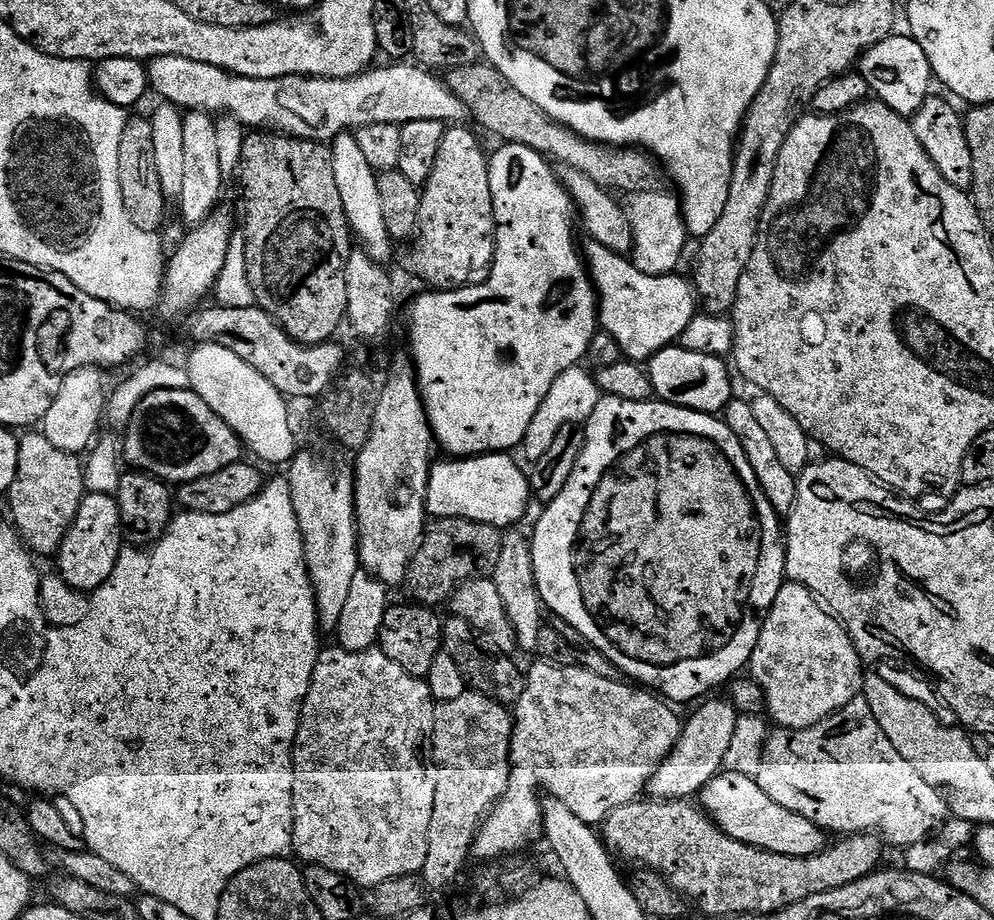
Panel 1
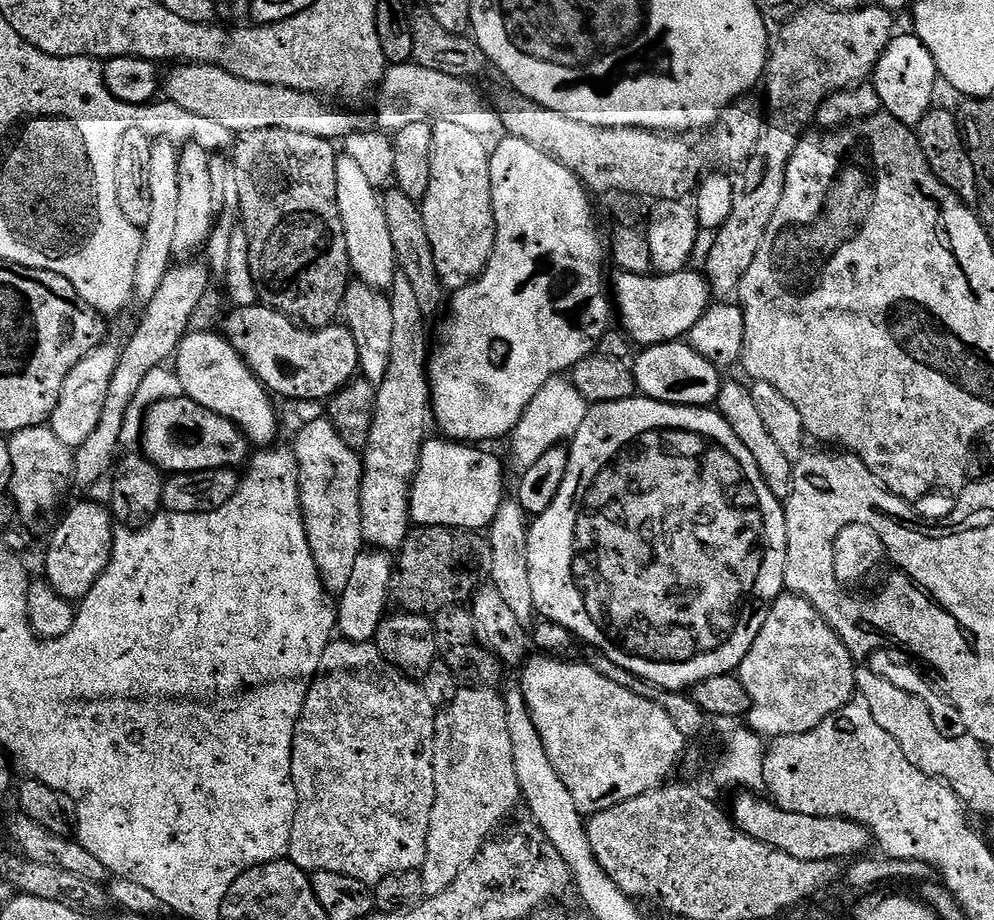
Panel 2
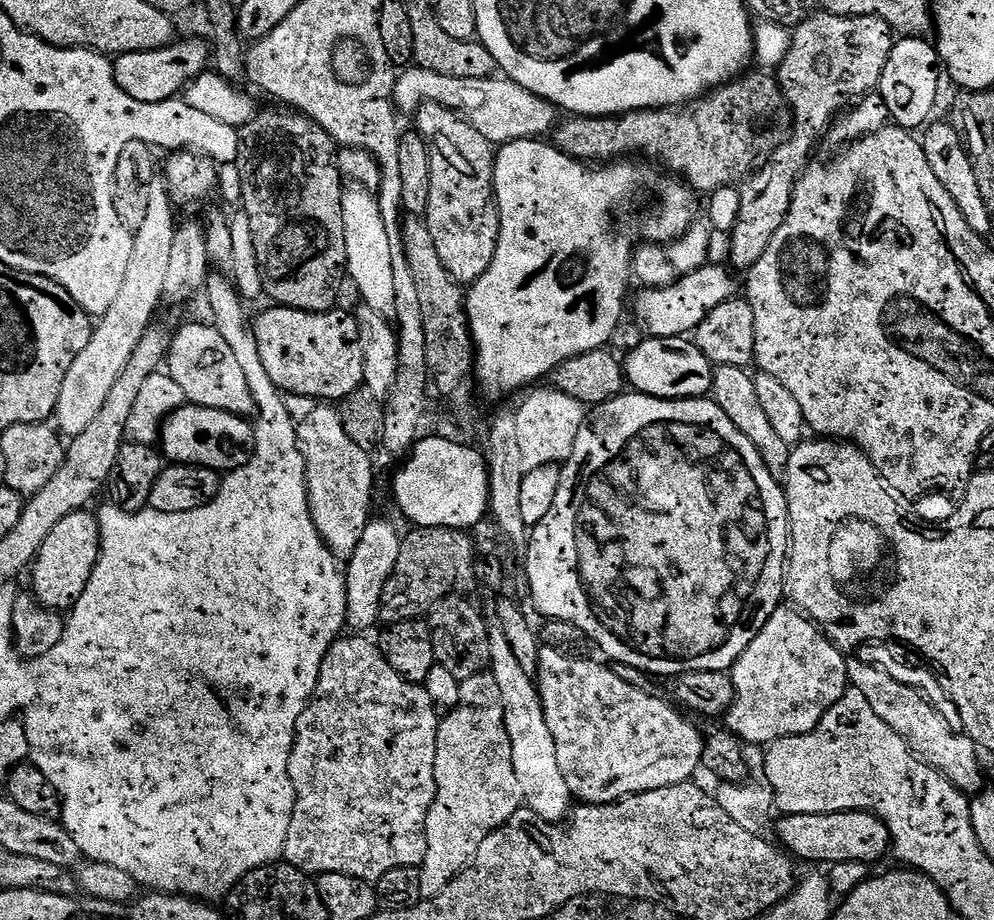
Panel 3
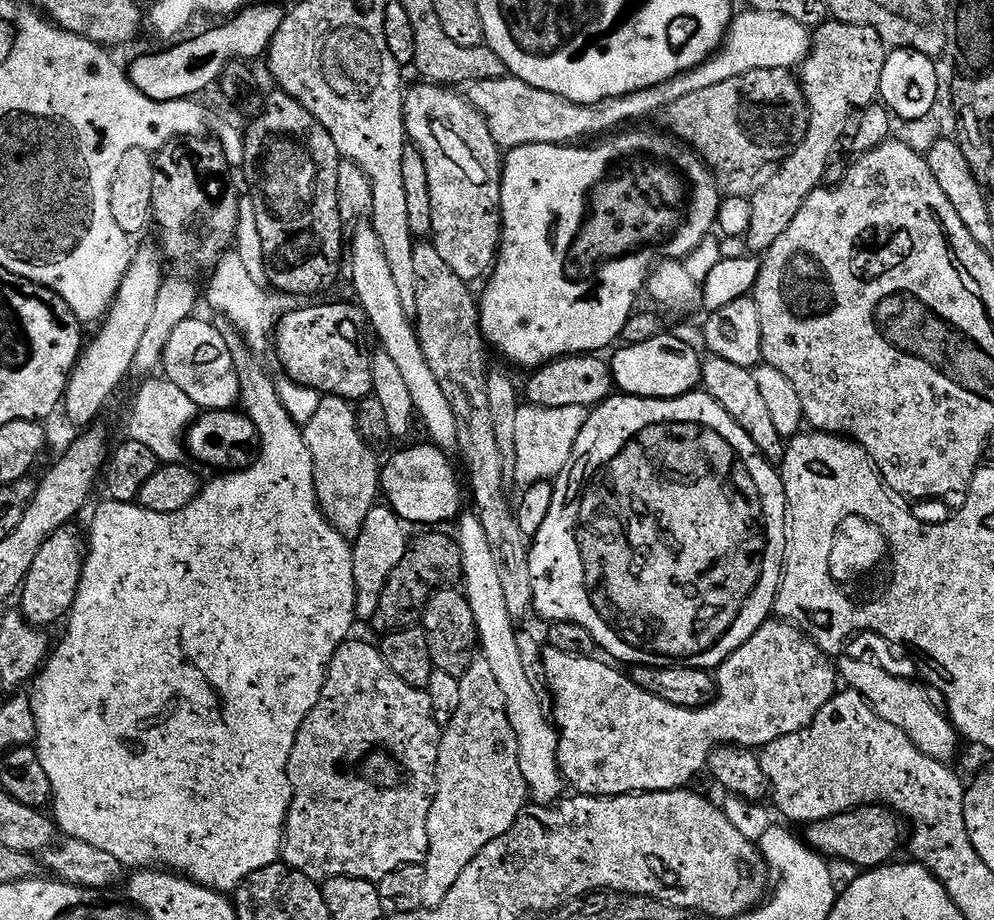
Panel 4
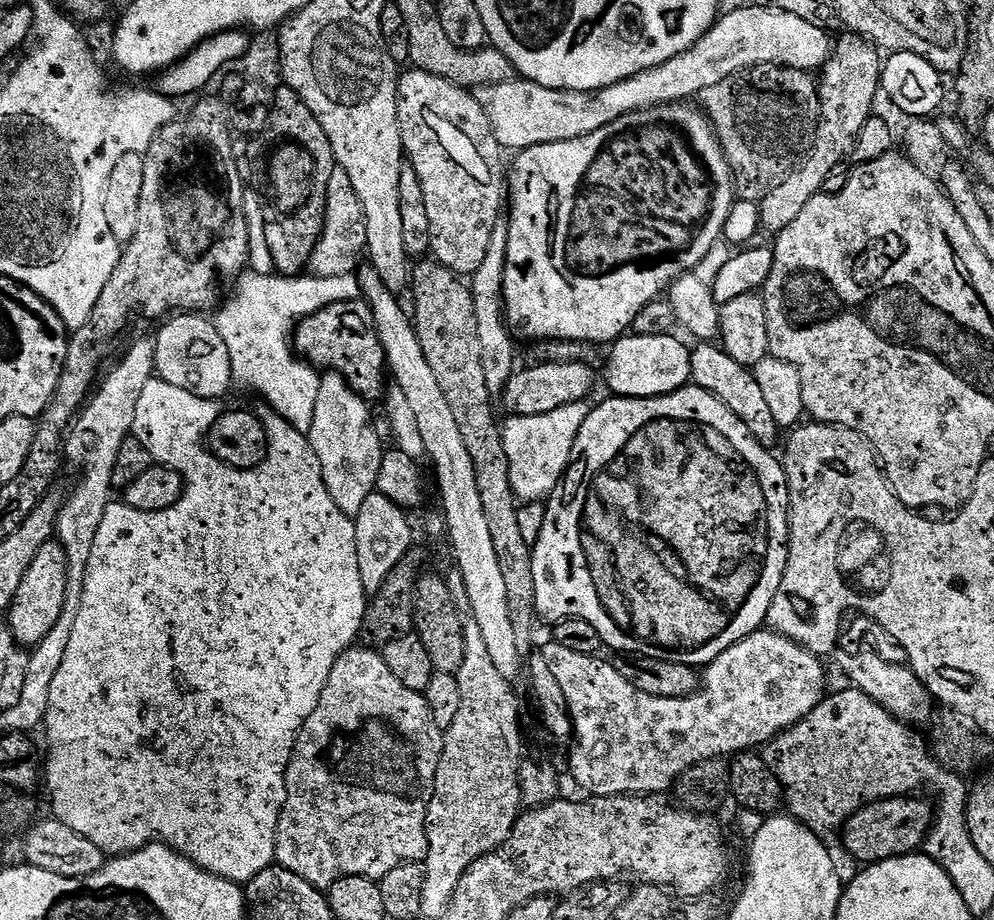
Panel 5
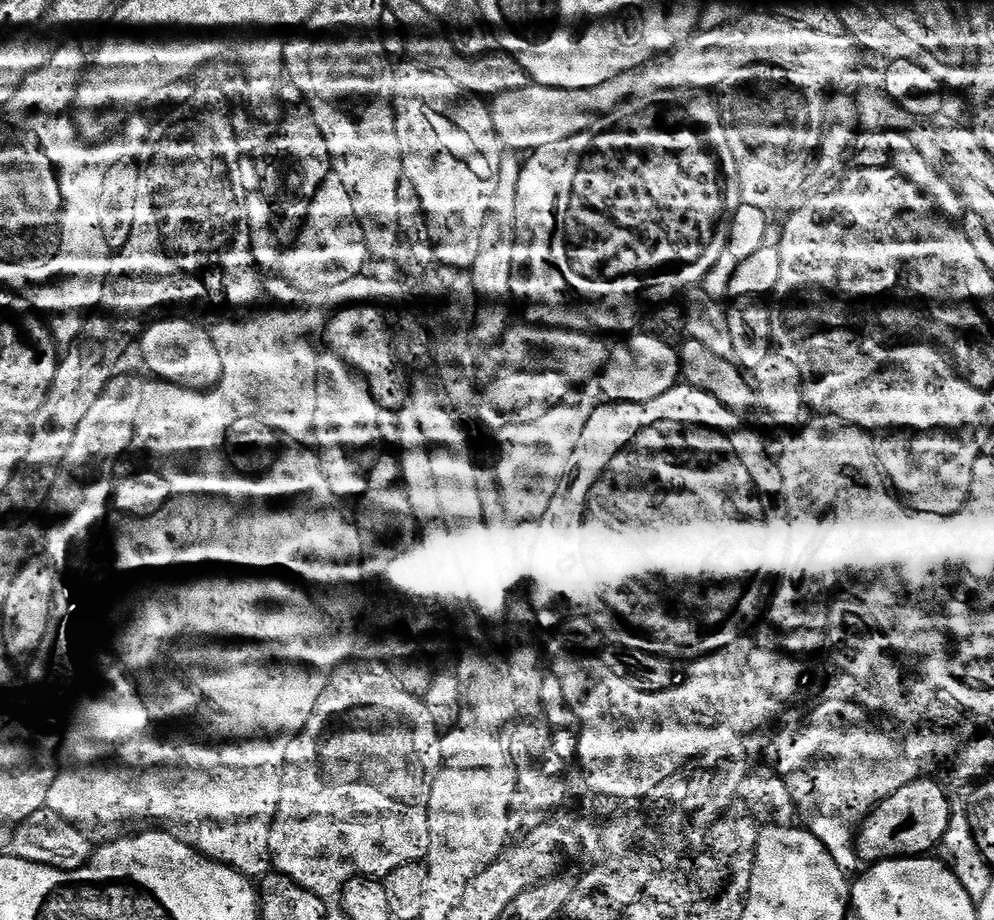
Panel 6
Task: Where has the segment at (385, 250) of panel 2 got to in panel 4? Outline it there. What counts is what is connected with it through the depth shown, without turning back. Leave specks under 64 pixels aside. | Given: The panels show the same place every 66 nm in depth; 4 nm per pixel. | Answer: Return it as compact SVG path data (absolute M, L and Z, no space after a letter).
M364 222L359 225L360 229L356 233L351 233L350 246L352 242L352 288L356 291L355 303L360 305L364 312L364 318L368 321L371 335L380 339L379 347L386 354L390 354L390 359L398 366L402 373L402 379L406 381L406 387L410 390L410 398L413 399L415 415L424 423L424 428L428 431L427 439L432 444L443 450L451 450L457 447L458 426L454 426L454 413L450 410L450 402L446 402L446 394L442 394L442 386L438 386L438 381L434 379L434 374L430 366L426 366L426 358L422 354L422 346L416 337L416 329L411 317L402 310L402 301L398 298L398 290L394 283L394 278L390 275L390 266L386 263L386 254L382 254L382 242L378 242L378 234L372 228L371 223Z

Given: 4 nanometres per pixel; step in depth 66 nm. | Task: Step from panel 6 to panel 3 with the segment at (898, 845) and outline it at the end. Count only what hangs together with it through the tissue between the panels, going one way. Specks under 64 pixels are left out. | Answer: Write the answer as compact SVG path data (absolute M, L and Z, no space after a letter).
M872 812L794 814L793 816L784 814L779 818L781 820L778 822L776 820L774 824L774 827L776 826L777 836L775 836L775 839L779 841L797 861L809 860L812 864L825 864L825 866L831 866L842 862L860 862L869 866L875 866L884 855L889 855L892 847L892 835L890 834L890 830Z

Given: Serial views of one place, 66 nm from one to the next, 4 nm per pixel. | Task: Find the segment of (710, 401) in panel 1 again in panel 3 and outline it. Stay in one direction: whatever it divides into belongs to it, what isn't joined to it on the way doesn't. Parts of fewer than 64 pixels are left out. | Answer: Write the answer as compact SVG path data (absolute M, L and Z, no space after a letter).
M653 336L646 338L638 350L627 353L626 372L629 377L640 376L639 395L659 400L695 400L712 390L714 366L698 350L691 339L682 336Z

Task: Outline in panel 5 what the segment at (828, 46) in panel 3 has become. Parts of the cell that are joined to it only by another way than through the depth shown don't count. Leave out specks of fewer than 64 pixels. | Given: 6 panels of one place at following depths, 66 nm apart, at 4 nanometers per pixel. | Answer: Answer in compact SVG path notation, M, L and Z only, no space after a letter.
M844 34L837 44L835 41L822 71L824 73L818 76L820 122L803 157L805 160L781 184L774 185L769 192L767 189L759 201L760 223L765 229L769 228L772 234L779 234L788 227L794 218L798 218L798 214L802 214L802 210L806 210L806 202L825 191L824 183L843 162L844 155L847 157L853 151L868 120L873 117L871 106L874 94L882 86L882 56L872 41L855 34Z

